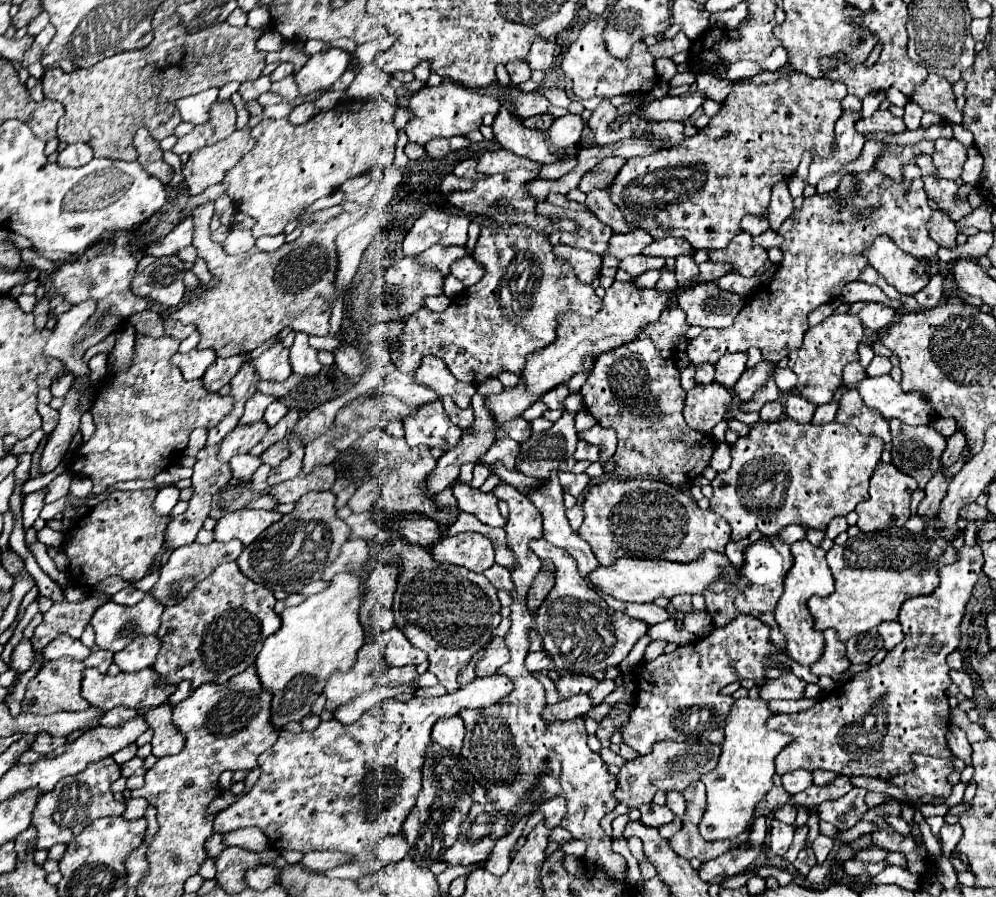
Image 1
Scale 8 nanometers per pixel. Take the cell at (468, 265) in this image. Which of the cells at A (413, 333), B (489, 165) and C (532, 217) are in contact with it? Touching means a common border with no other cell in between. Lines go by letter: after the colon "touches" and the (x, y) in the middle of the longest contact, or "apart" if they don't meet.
A: touches (483, 274)
B: apart
C: apart

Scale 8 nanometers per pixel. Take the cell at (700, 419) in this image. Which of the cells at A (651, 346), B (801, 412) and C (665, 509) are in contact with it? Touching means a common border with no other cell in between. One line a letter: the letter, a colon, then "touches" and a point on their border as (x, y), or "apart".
A: touches (685, 420)
B: apart
C: apart

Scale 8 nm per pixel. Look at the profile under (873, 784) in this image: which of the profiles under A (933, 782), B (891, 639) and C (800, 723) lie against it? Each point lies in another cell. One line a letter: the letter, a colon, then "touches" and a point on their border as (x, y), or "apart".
A: touches (898, 788)
B: apart
C: touches (868, 776)

